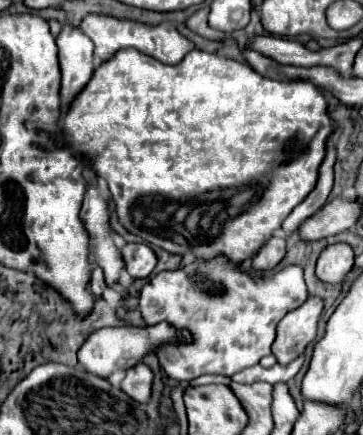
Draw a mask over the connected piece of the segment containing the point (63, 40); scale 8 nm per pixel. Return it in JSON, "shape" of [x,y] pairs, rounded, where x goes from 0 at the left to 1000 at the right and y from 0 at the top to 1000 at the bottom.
{"shape":[[[171,55],[171,74],[160,78],[154,101],[160,101],[165,161],[171,161],[165,216],[176,248],[253,179],[264,138],[259,138],[253,92],[198,55]]]}

